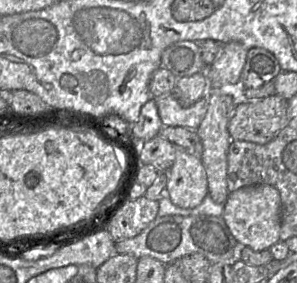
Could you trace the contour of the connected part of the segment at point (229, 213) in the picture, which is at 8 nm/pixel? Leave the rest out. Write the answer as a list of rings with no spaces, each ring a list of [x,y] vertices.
[[[271,185],[246,186],[230,192],[222,217],[237,242],[254,251],[270,249],[280,241],[281,198],[279,191]]]

